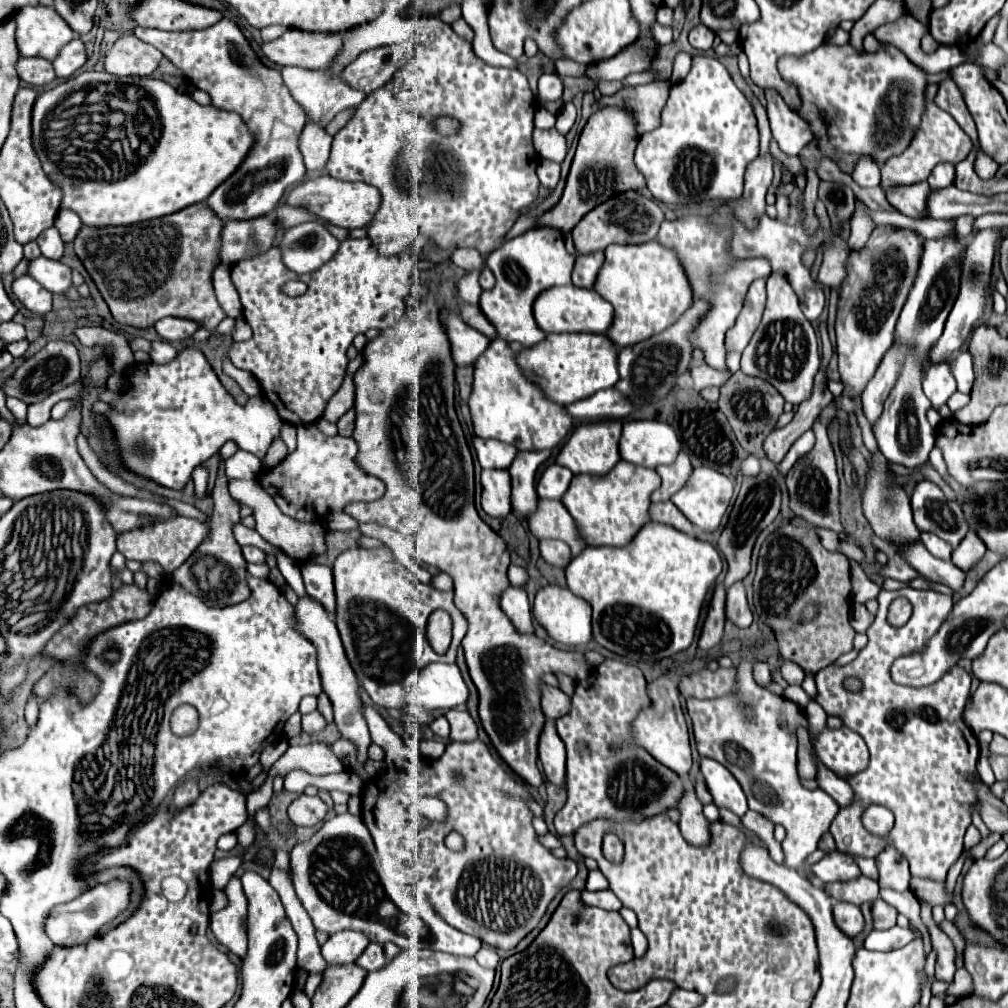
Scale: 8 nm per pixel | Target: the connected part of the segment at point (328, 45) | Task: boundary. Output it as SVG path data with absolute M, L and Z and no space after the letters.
M287 28L281 38L263 44L263 56L277 66L319 70L329 66L339 54L341 36L343 34L315 34Z

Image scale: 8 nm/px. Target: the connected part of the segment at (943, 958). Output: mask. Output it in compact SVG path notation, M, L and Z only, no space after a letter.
M919 900L921 904L921 920L929 930L929 938L931 938L931 946L937 952L937 966L935 966L935 978L937 980L945 980L945 982L953 982L953 974L955 974L955 946L953 942L947 938L947 934L943 934L939 930L939 926L933 922L931 916L931 908L925 900Z

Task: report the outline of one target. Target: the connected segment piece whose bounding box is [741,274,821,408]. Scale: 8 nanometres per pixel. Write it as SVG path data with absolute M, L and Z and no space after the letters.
M771 274L767 278L767 306L763 320L743 350L741 370L745 374L765 378L787 402L797 408L813 392L813 378L819 370L819 364L821 358L817 350L817 336L811 322L801 312L799 298L783 274Z

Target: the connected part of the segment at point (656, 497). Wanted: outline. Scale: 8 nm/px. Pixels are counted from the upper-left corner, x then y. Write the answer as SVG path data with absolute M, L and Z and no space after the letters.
M681 452L673 464L657 466L657 474L661 476L661 486L651 494L651 502L665 502L669 500L677 490L683 488L683 484L689 480L693 466L689 462L689 456Z

